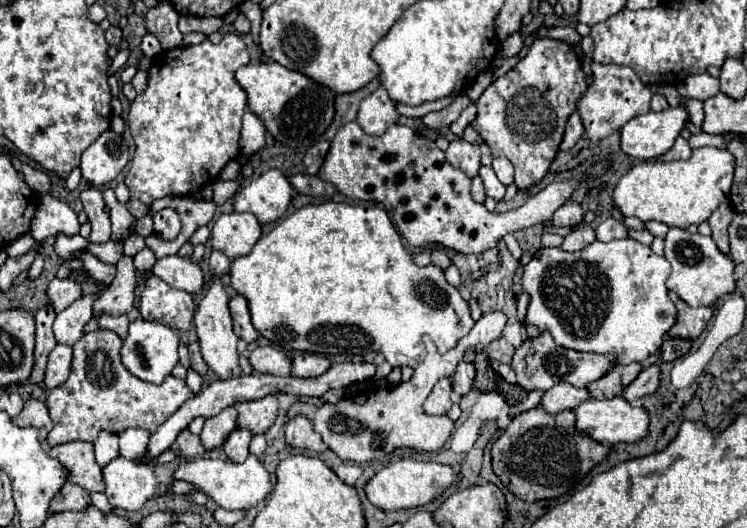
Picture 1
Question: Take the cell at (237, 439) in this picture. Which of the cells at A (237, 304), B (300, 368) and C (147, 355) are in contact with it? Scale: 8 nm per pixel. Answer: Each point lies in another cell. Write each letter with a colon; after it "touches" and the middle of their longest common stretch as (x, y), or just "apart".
A: apart
B: apart
C: apart

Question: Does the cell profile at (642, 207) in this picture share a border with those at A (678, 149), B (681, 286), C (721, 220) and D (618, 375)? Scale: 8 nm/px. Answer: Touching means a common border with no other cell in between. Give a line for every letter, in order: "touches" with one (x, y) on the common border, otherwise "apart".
A: touches (675, 160)
B: touches (678, 227)
C: touches (716, 208)
D: apart

